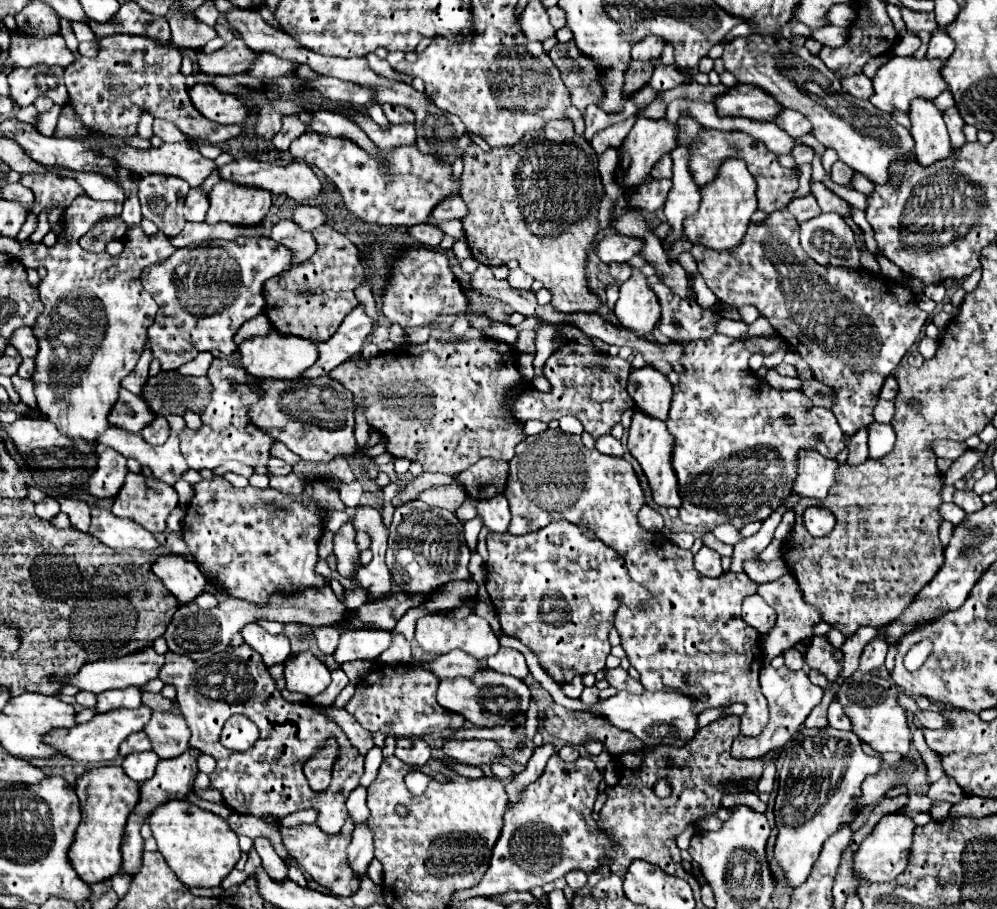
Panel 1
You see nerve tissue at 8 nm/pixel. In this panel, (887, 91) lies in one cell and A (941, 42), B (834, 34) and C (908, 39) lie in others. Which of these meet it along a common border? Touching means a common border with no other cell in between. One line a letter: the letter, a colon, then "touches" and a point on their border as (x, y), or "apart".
A: touches (934, 58)
B: apart
C: touches (902, 55)

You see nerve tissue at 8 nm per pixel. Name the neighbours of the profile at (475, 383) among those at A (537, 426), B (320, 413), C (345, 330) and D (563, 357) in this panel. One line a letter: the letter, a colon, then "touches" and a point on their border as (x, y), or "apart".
A: touches (523, 431)
B: touches (344, 388)
C: touches (342, 363)
D: touches (516, 418)

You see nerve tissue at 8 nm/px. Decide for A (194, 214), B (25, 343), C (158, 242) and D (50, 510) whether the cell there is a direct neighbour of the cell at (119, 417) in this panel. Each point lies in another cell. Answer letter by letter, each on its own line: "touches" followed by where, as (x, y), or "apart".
A: apart
B: apart
C: touches (113, 406)
D: apart

